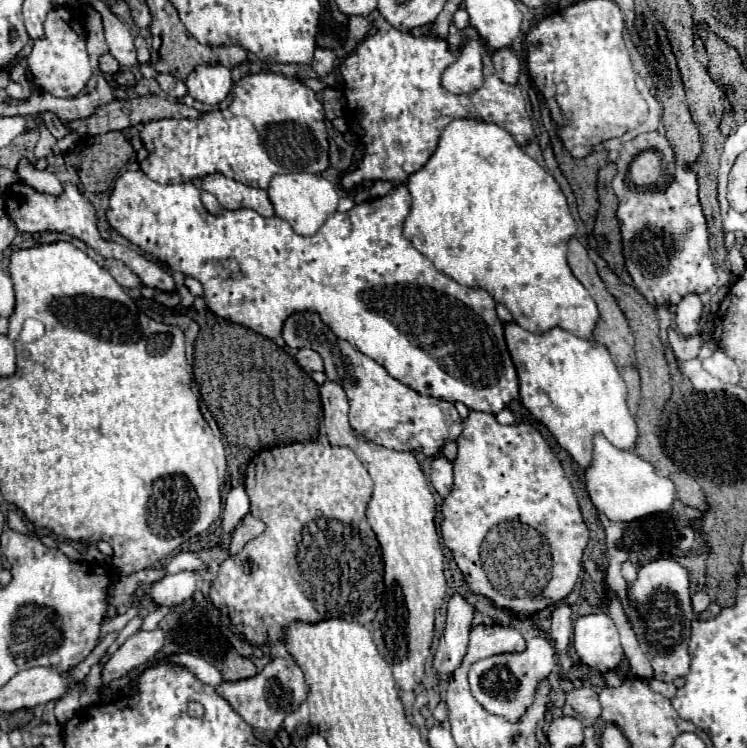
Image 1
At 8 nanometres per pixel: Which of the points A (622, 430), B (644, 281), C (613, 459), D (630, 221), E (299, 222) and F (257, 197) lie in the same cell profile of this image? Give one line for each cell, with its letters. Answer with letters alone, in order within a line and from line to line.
A
B D
C
E
F

